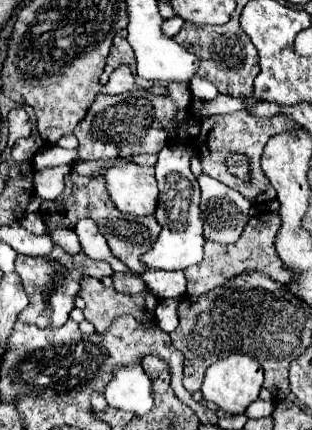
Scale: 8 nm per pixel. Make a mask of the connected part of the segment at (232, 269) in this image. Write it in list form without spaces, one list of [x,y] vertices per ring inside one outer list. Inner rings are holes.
[[[260,213],[256,217],[250,217],[250,221],[246,223],[246,229],[242,231],[242,237],[236,243],[218,245],[214,241],[206,241],[204,259],[198,265],[192,265],[184,271],[186,281],[188,281],[188,285],[186,285],[188,295],[194,295],[194,297],[206,295],[214,287],[224,285],[230,277],[240,275],[244,271],[258,271],[278,283],[288,285],[292,281],[292,275],[288,269],[284,269],[284,263],[278,259],[276,249],[274,249],[274,237],[276,237],[278,229],[280,229],[280,217],[276,213]]]

